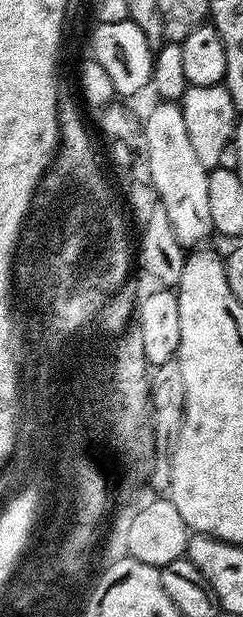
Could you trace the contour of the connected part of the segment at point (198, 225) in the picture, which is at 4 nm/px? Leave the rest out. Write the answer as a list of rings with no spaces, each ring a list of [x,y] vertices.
[[[157,101],[150,109],[149,116],[145,115],[143,122],[147,139],[148,160],[151,165],[151,187],[157,190],[157,195],[161,198],[160,210],[167,213],[167,221],[175,233],[175,237],[185,249],[193,249],[204,241],[208,235],[214,234],[211,225],[211,209],[207,209],[207,177],[209,172],[199,165],[199,160],[195,154],[194,147],[187,137],[187,124],[183,121],[183,113],[180,106],[173,101]]]

